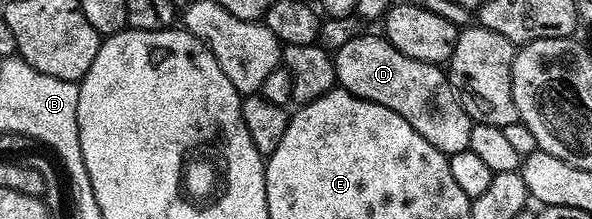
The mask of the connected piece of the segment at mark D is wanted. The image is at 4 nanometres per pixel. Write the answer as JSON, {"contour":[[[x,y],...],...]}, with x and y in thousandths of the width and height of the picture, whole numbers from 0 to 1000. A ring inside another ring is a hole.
{"contour":[[[637,151],[598,164],[563,265],[568,365],[578,411],[664,502],[733,676],[758,717],[791,685],[801,566],[743,301],[688,260],[652,164]]]}

